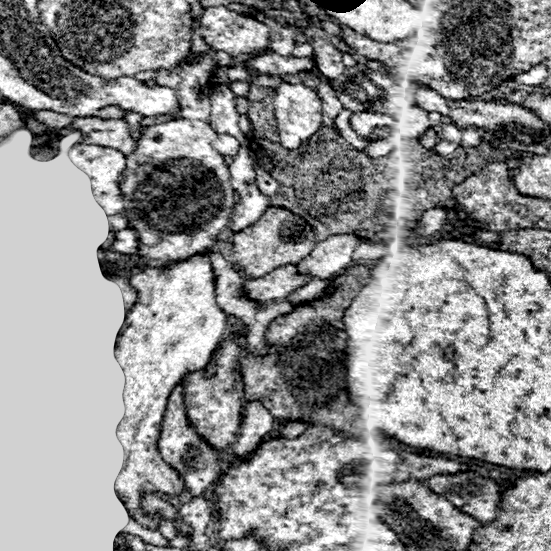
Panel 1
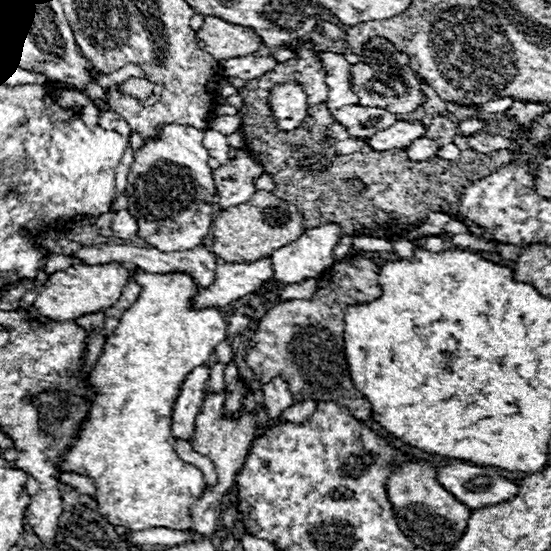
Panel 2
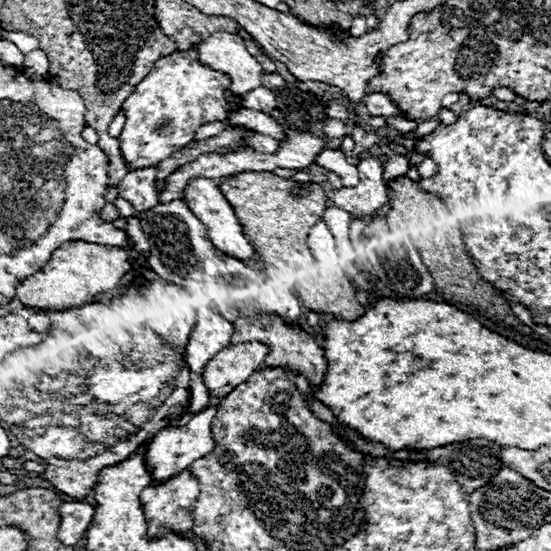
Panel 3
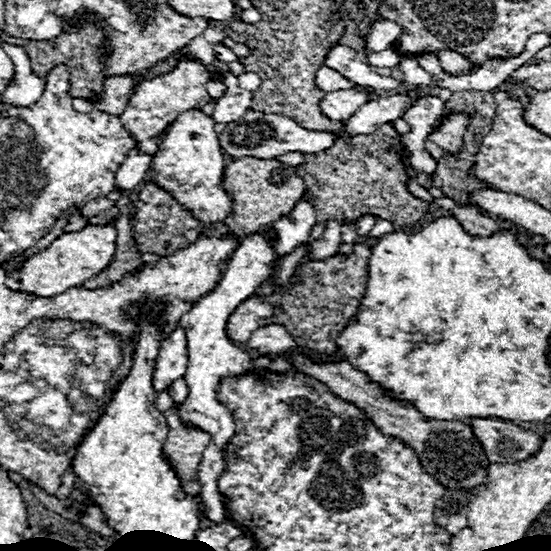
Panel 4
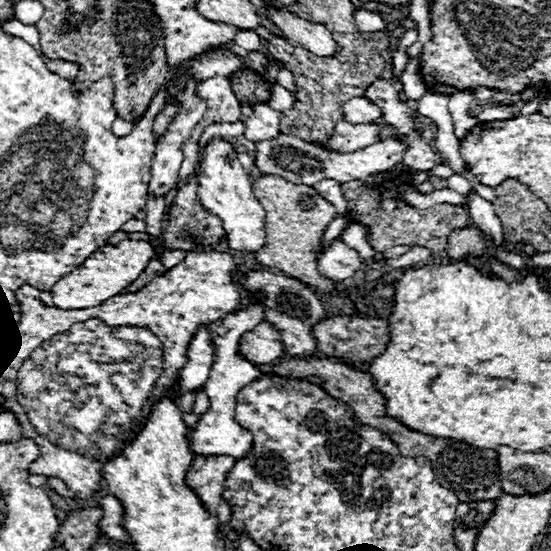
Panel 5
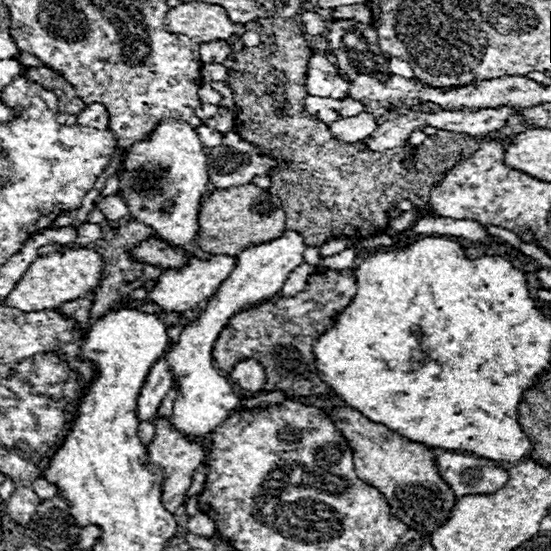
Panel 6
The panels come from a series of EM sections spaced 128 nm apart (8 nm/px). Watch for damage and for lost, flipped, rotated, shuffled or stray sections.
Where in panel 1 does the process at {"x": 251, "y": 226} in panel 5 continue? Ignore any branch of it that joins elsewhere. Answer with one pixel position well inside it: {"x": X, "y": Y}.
{"x": 181, "y": 193}

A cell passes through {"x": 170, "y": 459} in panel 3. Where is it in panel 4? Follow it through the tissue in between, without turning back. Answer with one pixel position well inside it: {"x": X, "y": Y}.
{"x": 213, "y": 358}

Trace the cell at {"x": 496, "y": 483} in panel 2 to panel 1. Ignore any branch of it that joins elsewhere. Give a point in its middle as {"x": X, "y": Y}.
{"x": 478, "y": 497}

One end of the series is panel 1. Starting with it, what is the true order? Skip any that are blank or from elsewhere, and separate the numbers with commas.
1, 2, 6, 4, 5, 3

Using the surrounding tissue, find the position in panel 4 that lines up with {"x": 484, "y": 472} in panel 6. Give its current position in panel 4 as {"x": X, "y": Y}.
{"x": 509, "y": 436}

